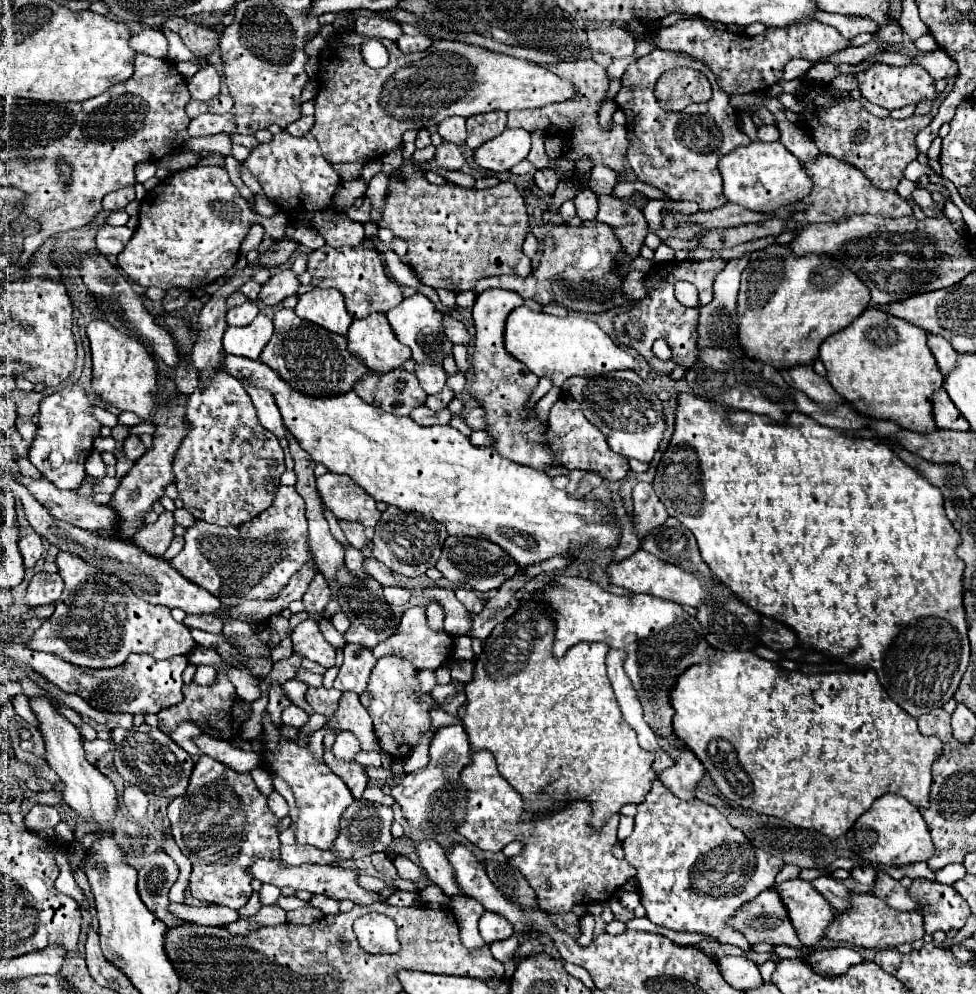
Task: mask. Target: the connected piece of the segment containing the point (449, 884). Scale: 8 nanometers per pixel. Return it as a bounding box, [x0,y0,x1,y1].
[416,841,464,895]

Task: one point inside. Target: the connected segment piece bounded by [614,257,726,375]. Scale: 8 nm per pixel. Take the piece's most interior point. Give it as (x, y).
(663, 317)

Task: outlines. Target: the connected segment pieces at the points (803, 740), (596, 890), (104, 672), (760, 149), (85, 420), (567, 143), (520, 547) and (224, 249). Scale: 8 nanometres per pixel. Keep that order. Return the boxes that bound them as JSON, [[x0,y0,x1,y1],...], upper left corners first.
[[670,649,942,839],[460,751,634,913],[6,645,188,713],[718,143,812,213],[30,383,100,489],[507,59,628,177],[222,351,618,569],[118,165,288,289]]

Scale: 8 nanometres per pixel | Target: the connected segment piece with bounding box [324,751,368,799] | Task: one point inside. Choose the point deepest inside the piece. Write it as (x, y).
(352, 774)

